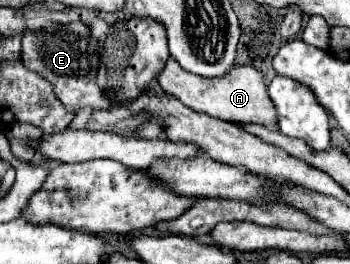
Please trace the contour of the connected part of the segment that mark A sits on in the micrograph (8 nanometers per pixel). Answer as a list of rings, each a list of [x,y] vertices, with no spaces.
[[[172,56],[168,58],[162,74],[156,74],[156,82],[162,86],[162,90],[174,98],[178,98],[182,104],[196,112],[204,112],[208,116],[216,116],[230,122],[242,122],[242,124],[262,124],[262,126],[276,126],[276,106],[272,104],[272,98],[268,96],[268,88],[264,84],[262,74],[254,66],[236,66],[222,78],[204,78],[192,72],[186,72]]]

